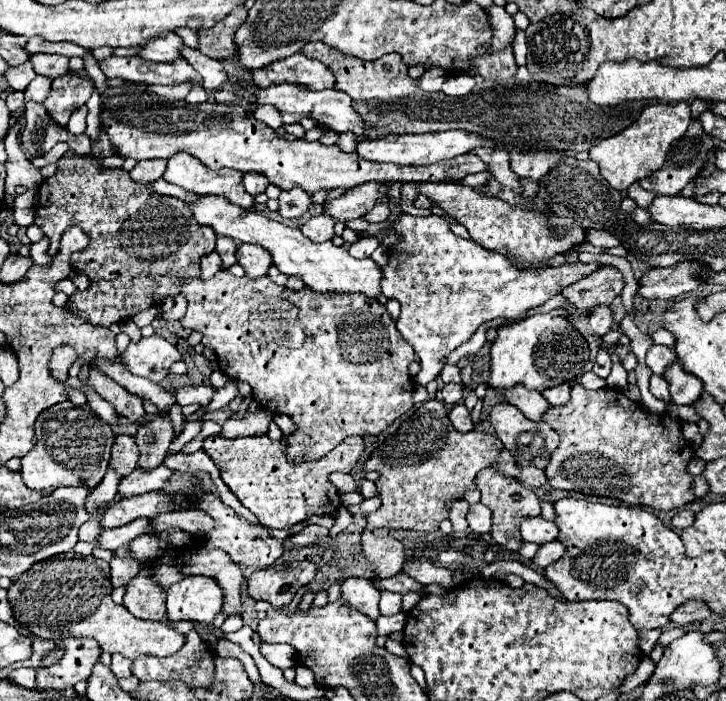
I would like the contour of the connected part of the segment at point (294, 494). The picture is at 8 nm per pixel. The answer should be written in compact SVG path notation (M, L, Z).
M267 435L257 437L207 437L203 441L203 451L213 459L221 471L221 479L233 491L233 495L253 513L259 523L269 529L287 529L311 515L325 515L339 509L339 493L329 481L329 473L343 471L349 473L363 451L365 443L361 437L345 437L341 445L331 449L317 461L307 461L301 465L291 465L281 451L281 441L273 441Z

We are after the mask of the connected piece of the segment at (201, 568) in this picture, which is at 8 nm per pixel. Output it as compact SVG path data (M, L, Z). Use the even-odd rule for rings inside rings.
M221 549L217 551L193 551L179 557L177 567L185 575L207 575L213 577L223 589L223 615L241 615L241 585L245 581L243 571L225 555Z

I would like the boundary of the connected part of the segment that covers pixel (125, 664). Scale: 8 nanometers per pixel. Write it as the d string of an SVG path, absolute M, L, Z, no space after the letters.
M113 653L111 671L115 673L115 677L117 677L117 679L121 679L121 677L129 677L129 675L131 675L131 661L129 661L129 659L125 659L123 655Z

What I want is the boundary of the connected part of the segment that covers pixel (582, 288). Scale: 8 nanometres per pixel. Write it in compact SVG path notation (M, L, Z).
M599 267L593 275L571 283L561 291L561 295L581 313L589 315L593 307L605 305L609 307L623 289L623 275L615 267Z

